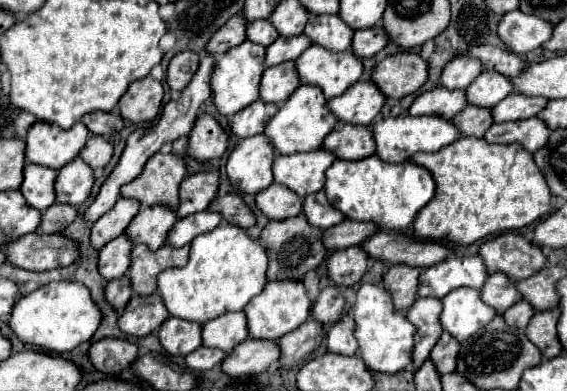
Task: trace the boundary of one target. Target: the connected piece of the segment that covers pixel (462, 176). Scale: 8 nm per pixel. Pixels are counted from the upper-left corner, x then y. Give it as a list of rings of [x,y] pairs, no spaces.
[[[461,137],[437,153],[417,153],[411,163],[427,169],[435,179],[435,195],[413,221],[417,239],[471,245],[501,231],[517,231],[549,213],[551,193],[533,163],[533,155],[519,145],[495,145],[477,137]]]

